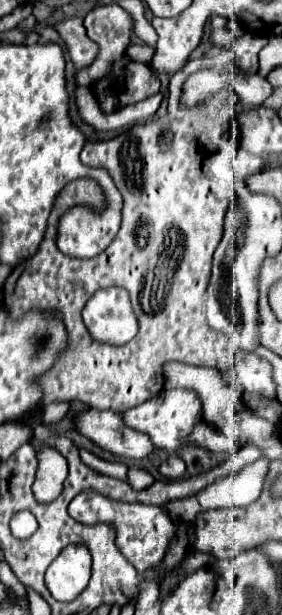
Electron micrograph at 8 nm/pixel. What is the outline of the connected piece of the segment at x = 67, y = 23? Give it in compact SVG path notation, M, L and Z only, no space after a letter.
M80 16L66 18L58 24L54 24L54 30L64 40L64 44L68 48L68 54L70 54L76 68L84 68L94 60L94 56L98 52L98 46L92 44L92 40L86 36L86 30L82 26Z

